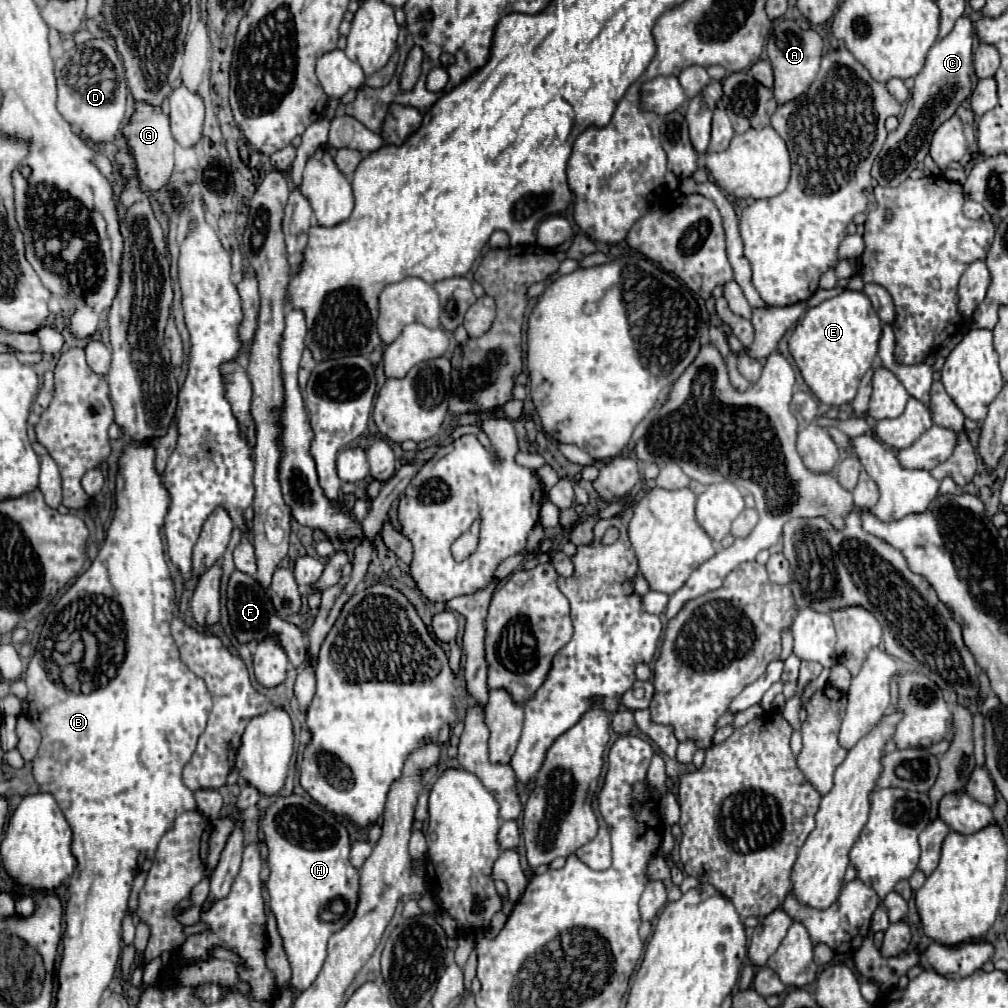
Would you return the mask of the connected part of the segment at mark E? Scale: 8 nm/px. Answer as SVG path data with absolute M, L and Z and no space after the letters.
M845 289L833 299L811 307L789 339L789 353L795 359L805 383L825 405L845 405L857 395L861 377L877 359L877 345L883 323L865 293Z

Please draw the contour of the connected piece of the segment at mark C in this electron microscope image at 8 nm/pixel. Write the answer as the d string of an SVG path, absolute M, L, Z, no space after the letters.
M959 17L953 31L939 39L927 53L925 67L915 77L913 93L907 101L907 109L903 119L899 121L899 127L889 133L879 157L873 163L873 179L875 183L883 187L897 187L903 183L911 171L925 159L929 153L931 137L935 129L951 119L955 111L961 107L961 103L971 97L973 93L973 39L975 39L975 27L969 17Z

